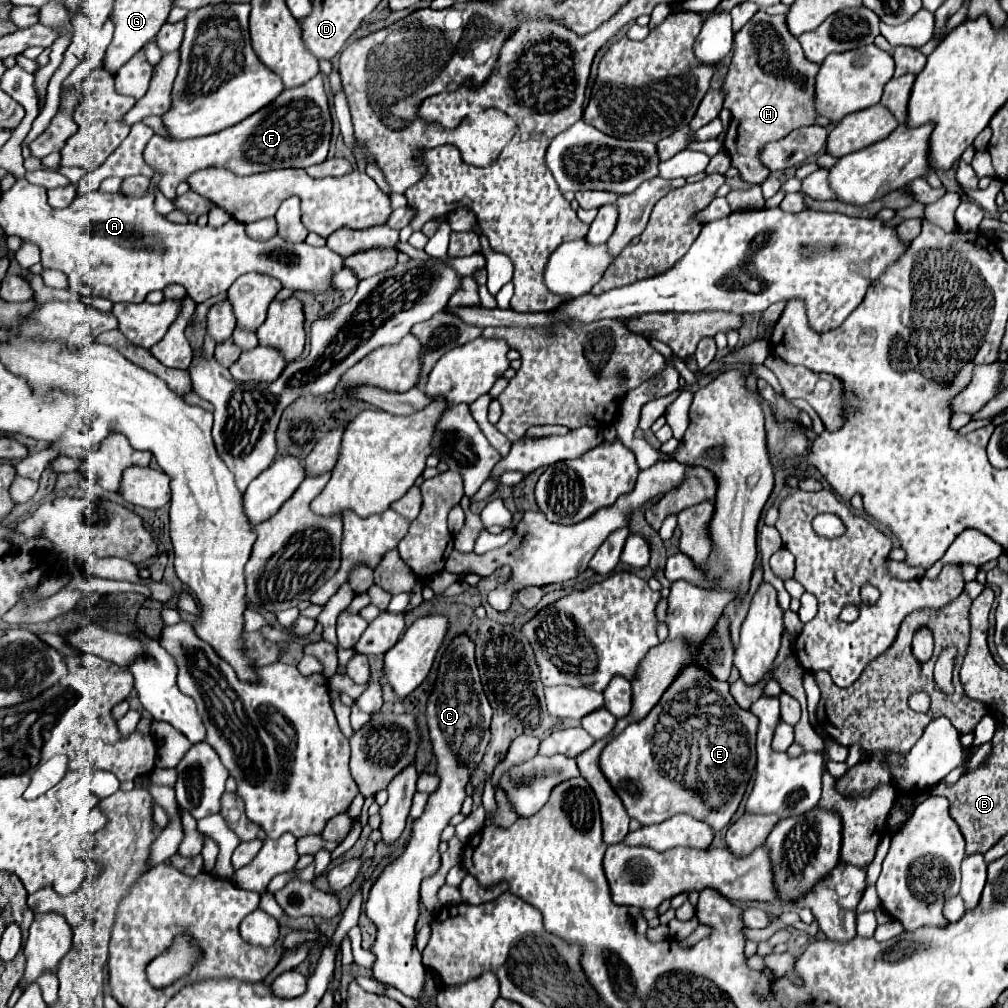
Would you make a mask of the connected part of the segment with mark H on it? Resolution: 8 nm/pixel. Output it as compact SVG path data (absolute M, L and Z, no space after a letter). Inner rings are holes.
M757 11L747 25L739 33L735 33L733 41L733 59L727 71L727 77L721 85L723 89L723 105L731 111L731 125L727 129L727 137L723 147L731 155L731 163L739 169L741 179L749 183L763 183L769 175L769 169L759 161L759 149L763 149L765 143L779 141L787 137L793 129L803 125L815 123L815 107L813 107L813 83L815 73L819 71L819 65L813 61L807 61L803 49L799 47L799 39L787 29L785 15L769 15L765 11Z

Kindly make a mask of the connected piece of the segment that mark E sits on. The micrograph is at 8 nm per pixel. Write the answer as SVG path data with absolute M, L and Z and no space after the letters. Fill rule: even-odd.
M687 663L651 713L645 719L631 723L605 745L599 765L615 793L621 797L629 817L637 819L641 825L661 823L671 815L687 813L709 823L713 831L719 831L731 821L755 771L757 725L757 717L735 703L727 681L715 681L701 665Z

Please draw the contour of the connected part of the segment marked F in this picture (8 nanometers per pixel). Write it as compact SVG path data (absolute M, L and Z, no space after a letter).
M321 75L313 77L301 87L285 89L271 105L265 105L259 109L259 113L253 113L247 117L247 121L241 121L239 125L233 125L231 129L223 129L223 133L215 133L215 137L199 137L183 141L169 141L163 137L151 137L151 141L145 147L145 163L153 169L155 175L159 175L159 189L167 199L175 197L175 189L181 181L187 181L187 177L199 169L205 167L225 167L235 175L253 175L259 171L279 169L279 167L311 167L315 163L323 163L327 159L329 141L327 141L327 119L329 119L329 139L331 139L331 115L329 115L329 101L323 87Z

